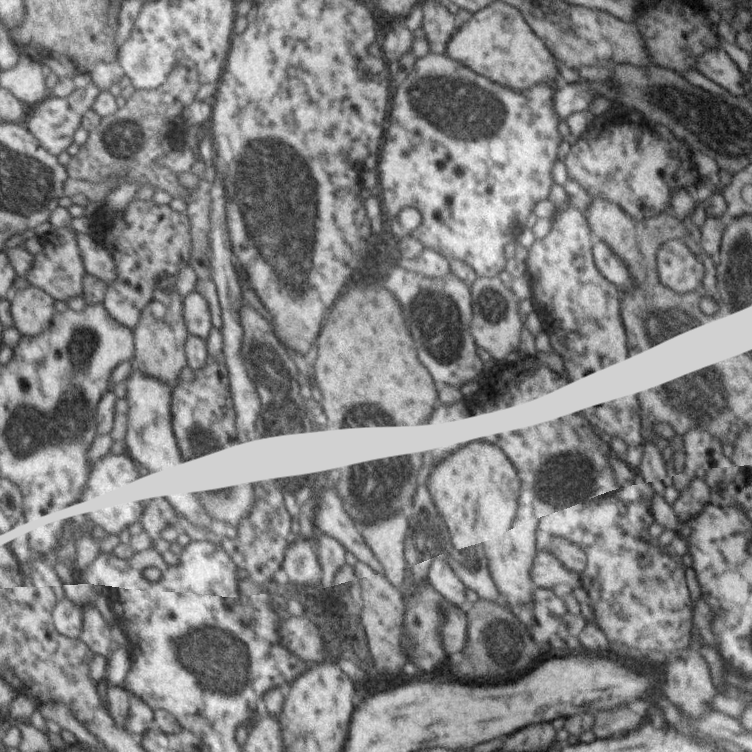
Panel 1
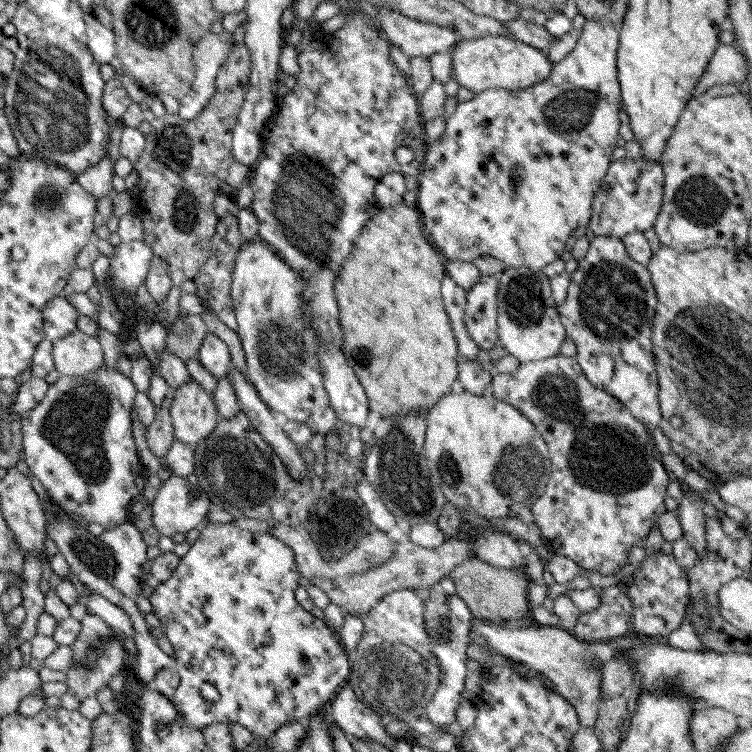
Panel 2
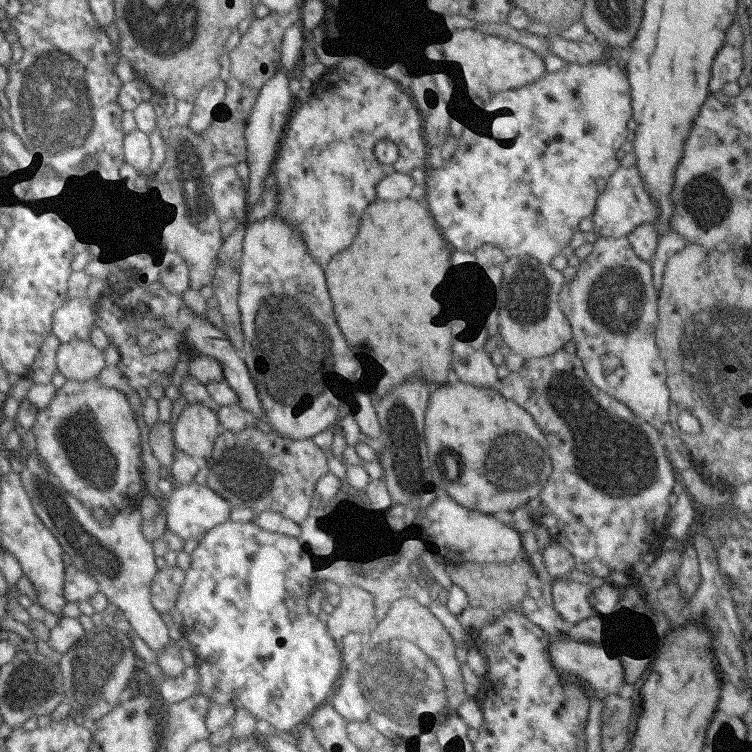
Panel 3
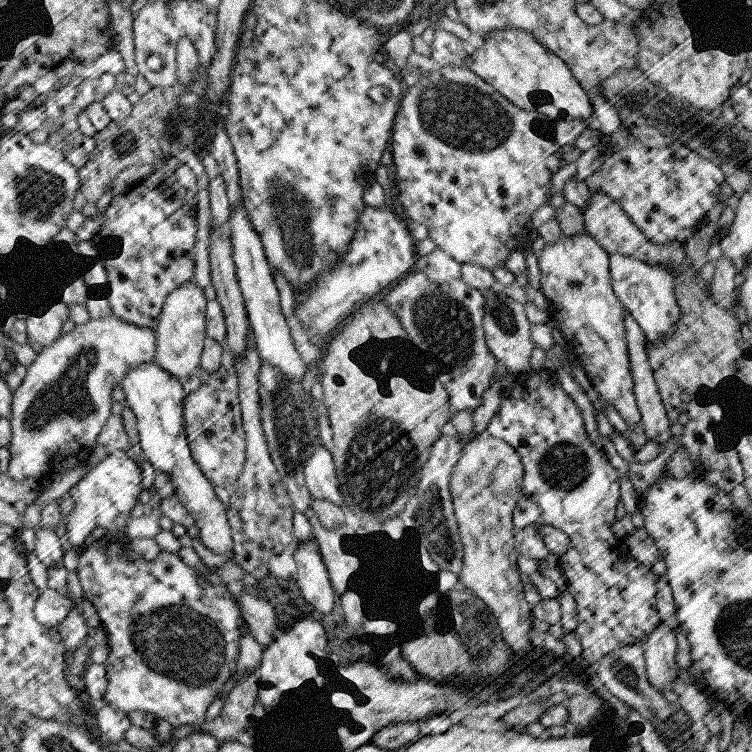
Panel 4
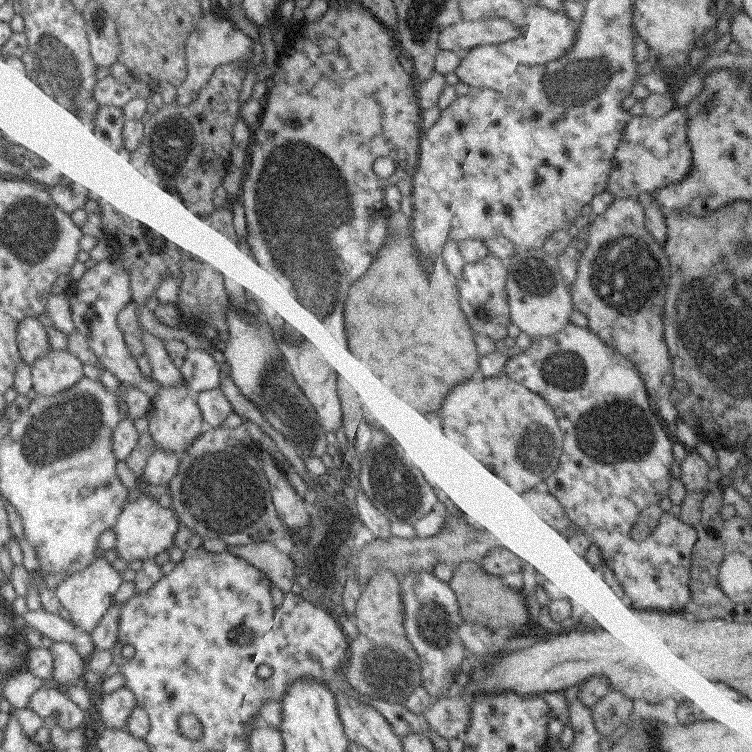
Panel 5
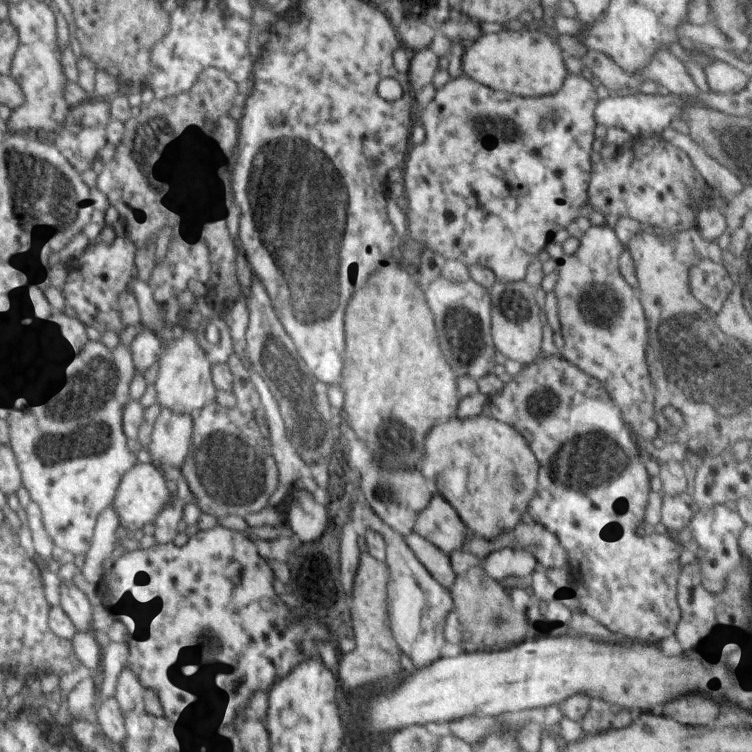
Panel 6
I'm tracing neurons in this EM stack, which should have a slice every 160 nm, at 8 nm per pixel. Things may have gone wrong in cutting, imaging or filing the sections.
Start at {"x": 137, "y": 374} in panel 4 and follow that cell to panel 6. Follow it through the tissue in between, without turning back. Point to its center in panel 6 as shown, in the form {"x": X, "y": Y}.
{"x": 171, "y": 443}

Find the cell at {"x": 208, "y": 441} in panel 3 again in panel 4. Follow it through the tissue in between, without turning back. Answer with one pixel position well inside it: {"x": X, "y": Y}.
{"x": 181, "y": 330}

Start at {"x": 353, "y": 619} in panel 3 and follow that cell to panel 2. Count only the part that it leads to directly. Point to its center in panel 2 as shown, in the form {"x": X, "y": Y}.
{"x": 414, "y": 568}

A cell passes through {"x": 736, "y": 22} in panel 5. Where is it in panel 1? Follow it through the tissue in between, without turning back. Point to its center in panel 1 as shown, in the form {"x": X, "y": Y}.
{"x": 717, "y": 65}

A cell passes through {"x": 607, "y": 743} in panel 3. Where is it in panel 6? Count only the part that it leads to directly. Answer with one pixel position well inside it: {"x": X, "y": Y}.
{"x": 602, "y": 716}

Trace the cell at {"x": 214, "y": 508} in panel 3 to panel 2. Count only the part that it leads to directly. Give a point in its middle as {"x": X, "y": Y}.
{"x": 179, "y": 507}

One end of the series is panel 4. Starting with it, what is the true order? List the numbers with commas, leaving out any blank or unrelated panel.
4, 1, 6, 5, 2, 3

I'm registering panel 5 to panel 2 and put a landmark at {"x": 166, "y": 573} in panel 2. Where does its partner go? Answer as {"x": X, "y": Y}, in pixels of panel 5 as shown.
{"x": 148, "y": 602}

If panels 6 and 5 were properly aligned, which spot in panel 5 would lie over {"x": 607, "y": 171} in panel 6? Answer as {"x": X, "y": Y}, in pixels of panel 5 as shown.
{"x": 629, "y": 136}

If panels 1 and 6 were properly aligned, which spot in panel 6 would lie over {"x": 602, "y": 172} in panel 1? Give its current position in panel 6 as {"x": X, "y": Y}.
{"x": 622, "y": 190}

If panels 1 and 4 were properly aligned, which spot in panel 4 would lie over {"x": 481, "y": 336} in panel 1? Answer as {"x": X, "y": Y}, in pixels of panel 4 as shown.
{"x": 497, "y": 342}

